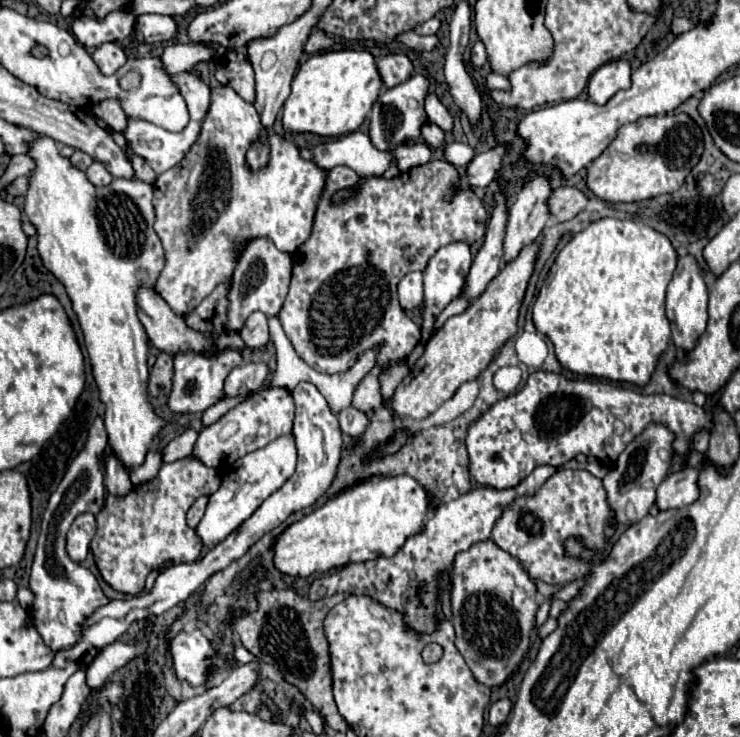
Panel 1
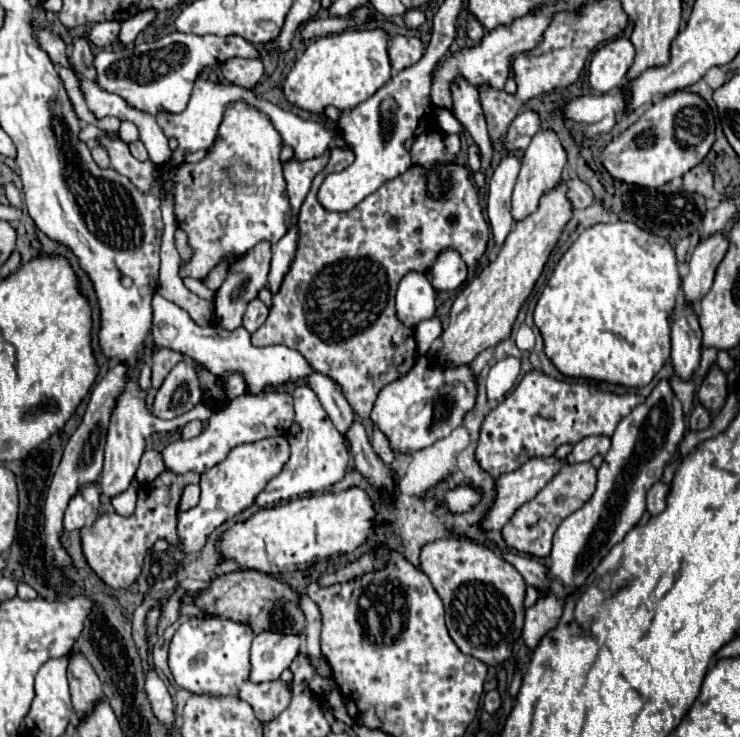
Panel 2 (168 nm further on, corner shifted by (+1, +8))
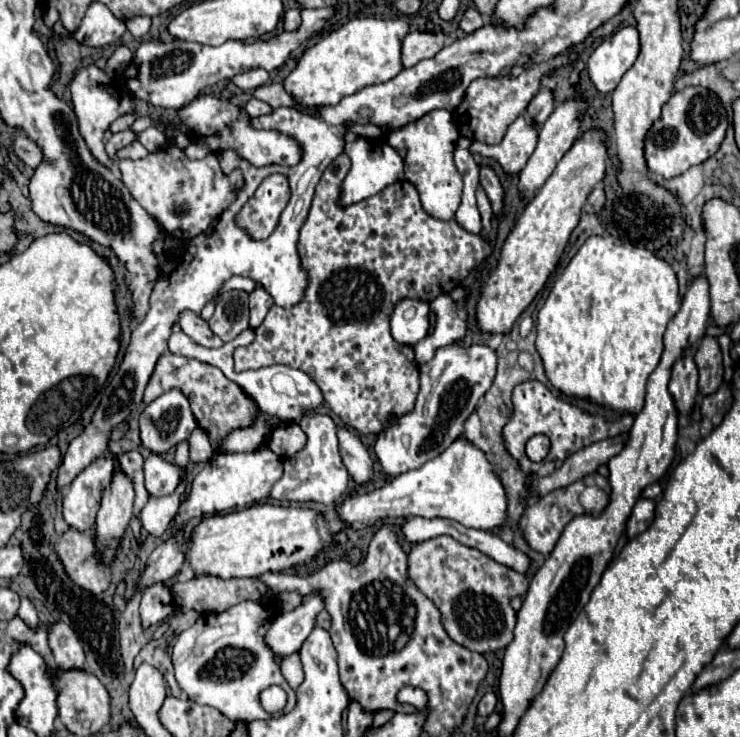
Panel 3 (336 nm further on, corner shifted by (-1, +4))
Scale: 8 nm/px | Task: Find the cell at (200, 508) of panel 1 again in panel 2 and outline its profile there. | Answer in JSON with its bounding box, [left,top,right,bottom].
[178,484,200,510]

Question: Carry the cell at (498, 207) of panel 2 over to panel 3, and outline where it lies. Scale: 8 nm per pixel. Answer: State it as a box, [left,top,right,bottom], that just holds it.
[472,116,538,176]

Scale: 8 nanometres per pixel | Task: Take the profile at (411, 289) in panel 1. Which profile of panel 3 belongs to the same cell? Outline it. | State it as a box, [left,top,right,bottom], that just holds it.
[390,298,430,346]

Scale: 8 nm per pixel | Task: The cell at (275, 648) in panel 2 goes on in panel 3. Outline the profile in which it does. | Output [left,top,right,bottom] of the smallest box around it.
[264,596,324,664]

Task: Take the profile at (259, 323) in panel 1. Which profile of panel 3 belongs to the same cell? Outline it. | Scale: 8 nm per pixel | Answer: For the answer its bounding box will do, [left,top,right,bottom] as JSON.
[250,288,274,328]

